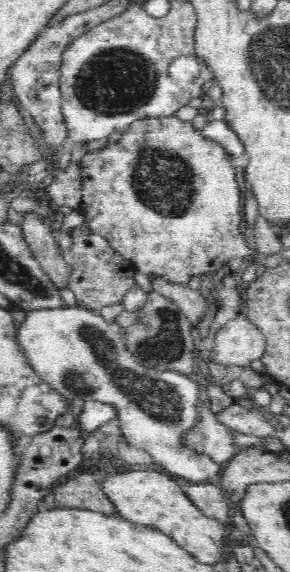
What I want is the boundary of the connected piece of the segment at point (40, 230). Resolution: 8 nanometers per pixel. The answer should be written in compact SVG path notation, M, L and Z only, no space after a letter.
M39 214L23 216L23 236L41 269L51 278L57 289L67 287L72 267L64 260L58 241L53 237L51 223Z

